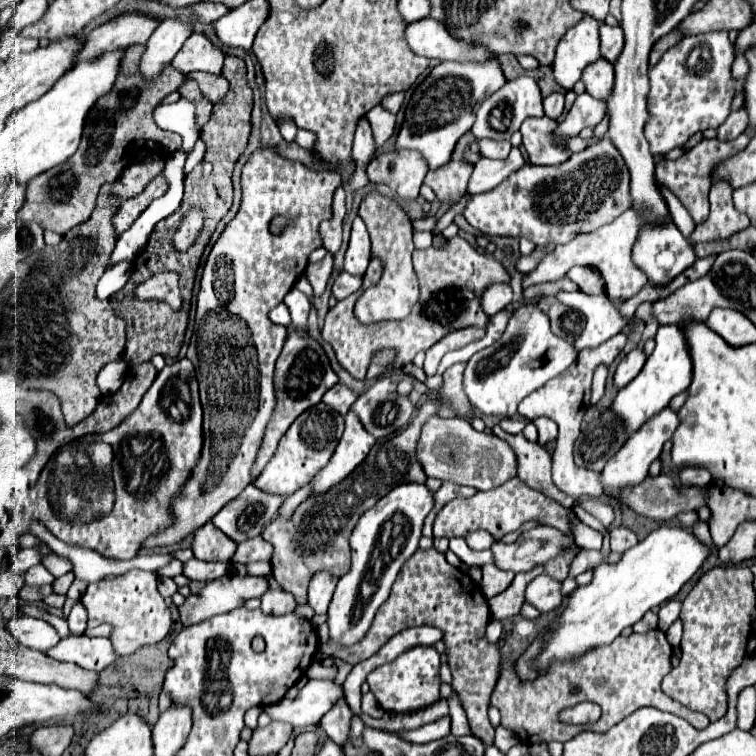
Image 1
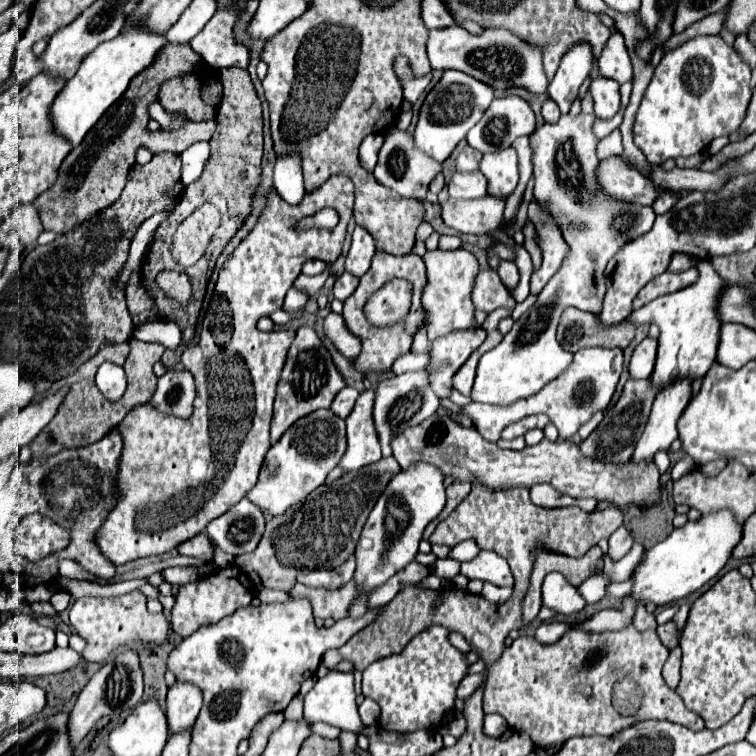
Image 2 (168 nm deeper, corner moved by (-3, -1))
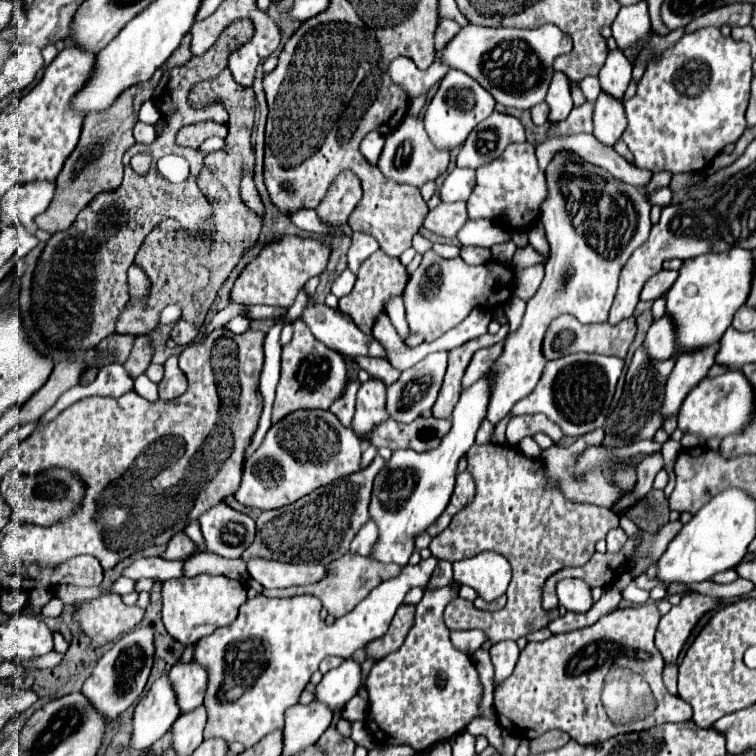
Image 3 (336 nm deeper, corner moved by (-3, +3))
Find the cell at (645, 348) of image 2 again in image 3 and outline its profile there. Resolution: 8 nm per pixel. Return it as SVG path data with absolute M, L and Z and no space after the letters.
M664 314L660 320L656 320L644 340L644 348L648 356L656 360L666 360L674 356L676 352L676 324L670 314Z

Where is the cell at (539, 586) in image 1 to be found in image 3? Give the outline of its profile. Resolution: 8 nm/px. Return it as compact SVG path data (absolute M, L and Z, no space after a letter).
M568 578L568 580L562 580L558 582L556 586L556 592L558 592L558 600L560 604L568 610L568 612L578 612L578 614L584 614L592 608L592 592L590 592L590 586L584 582L584 580L578 580L578 578Z

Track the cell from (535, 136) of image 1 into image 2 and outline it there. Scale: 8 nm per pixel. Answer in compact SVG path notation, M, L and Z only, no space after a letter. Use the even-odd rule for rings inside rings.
M562 116L554 124L542 124L530 134L532 166L534 166L534 196L538 202L548 204L556 220L560 220L560 230L570 246L570 256L564 266L552 276L552 280L538 294L538 300L528 312L514 322L512 330L504 340L482 354L476 380L472 388L472 400L496 406L510 406L522 398L536 394L548 382L558 378L572 362L570 352L566 352L556 340L556 326L560 312L566 306L576 306L586 312L600 312L604 298L604 268L612 254L628 240L648 232L654 224L652 206L620 204L608 200L596 184L596 144L598 138L592 134L594 116ZM570 222L584 222L582 230L570 230Z

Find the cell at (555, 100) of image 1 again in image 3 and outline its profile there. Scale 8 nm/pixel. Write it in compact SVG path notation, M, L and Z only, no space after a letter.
M546 102L536 104L534 108L530 108L530 114L532 114L532 122L534 122L536 126L546 124L546 122L548 122L548 104L546 104Z

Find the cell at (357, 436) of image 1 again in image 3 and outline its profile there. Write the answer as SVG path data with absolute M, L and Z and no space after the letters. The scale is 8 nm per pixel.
M370 378L364 382L356 396L356 416L354 416L354 432L362 438L376 424L388 420L386 412L386 384L378 378Z

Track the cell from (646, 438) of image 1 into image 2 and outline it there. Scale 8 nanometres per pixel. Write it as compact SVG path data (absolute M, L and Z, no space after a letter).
M680 380L680 384L672 384L672 388L658 392L646 428L636 442L636 450L632 454L634 462L652 462L658 450L670 448L678 438L676 422L688 406L690 396L690 380Z

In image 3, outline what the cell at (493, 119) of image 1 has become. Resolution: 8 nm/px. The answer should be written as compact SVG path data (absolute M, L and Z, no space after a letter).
M494 112L488 120L480 122L474 132L466 138L456 166L458 168L472 168L478 170L480 166L496 160L502 156L508 144L524 142L524 128L520 120Z

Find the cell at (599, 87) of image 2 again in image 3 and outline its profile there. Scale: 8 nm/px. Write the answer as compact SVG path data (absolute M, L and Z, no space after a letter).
M600 94L594 106L594 136L604 146L614 146L624 130L628 126L628 120L624 116L622 102L612 100L608 94Z

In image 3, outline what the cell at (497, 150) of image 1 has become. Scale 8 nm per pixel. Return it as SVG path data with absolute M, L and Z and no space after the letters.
M528 142L510 144L498 160L476 170L476 186L466 202L468 220L486 218L510 232L512 230L528 232L532 228L530 224L538 220L540 204L546 200L546 196L548 196L546 176L544 170L538 168L534 146Z

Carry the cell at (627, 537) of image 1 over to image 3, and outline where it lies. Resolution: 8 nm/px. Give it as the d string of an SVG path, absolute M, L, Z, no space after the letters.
M616 528L616 530L610 530L608 536L606 536L606 542L608 542L608 552L620 552L622 544L628 540L628 536L624 534L622 528Z

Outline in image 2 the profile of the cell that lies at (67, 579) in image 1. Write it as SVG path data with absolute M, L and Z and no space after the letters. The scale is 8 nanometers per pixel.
M58 590L58 592L54 592L52 598L50 598L50 604L52 604L58 612L66 610L68 602L70 602L70 592L68 592L68 590Z

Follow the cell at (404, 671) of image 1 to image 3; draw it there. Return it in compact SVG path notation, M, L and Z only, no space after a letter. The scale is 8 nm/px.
M452 586L426 590L422 602L416 606L416 620L406 642L372 666L370 680L366 680L366 688L370 690L368 730L378 744L406 744L420 752L432 744L450 740L480 716L482 684L476 666L468 654L452 646L450 630L442 620L446 604L456 596L458 588Z

